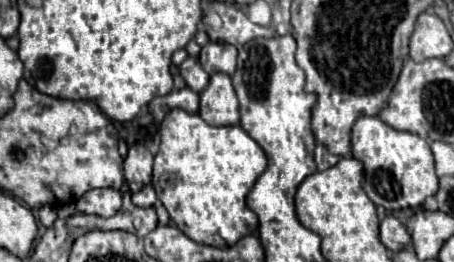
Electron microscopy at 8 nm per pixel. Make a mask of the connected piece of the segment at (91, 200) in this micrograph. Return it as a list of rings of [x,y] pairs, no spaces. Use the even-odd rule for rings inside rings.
[[[90,189],[76,201],[76,211],[100,217],[112,217],[122,205],[122,195],[114,189]]]

